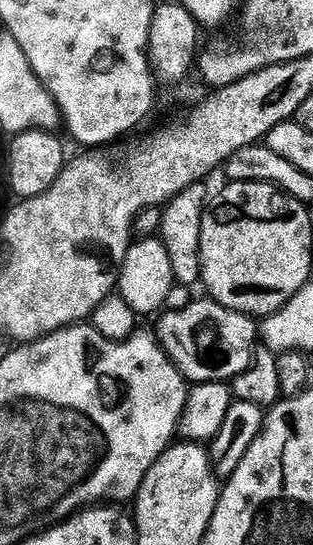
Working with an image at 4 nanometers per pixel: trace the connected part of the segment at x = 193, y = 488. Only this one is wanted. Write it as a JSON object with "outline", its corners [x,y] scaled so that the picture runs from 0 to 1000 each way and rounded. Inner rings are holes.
{"outline":[[[629,815],[565,817],[530,826],[479,859],[431,916],[431,939],[489,939],[482,969],[502,969],[514,950],[585,950],[578,939],[661,939],[661,947],[681,947],[681,934],[693,928],[700,892],[681,875],[665,831]]]}

